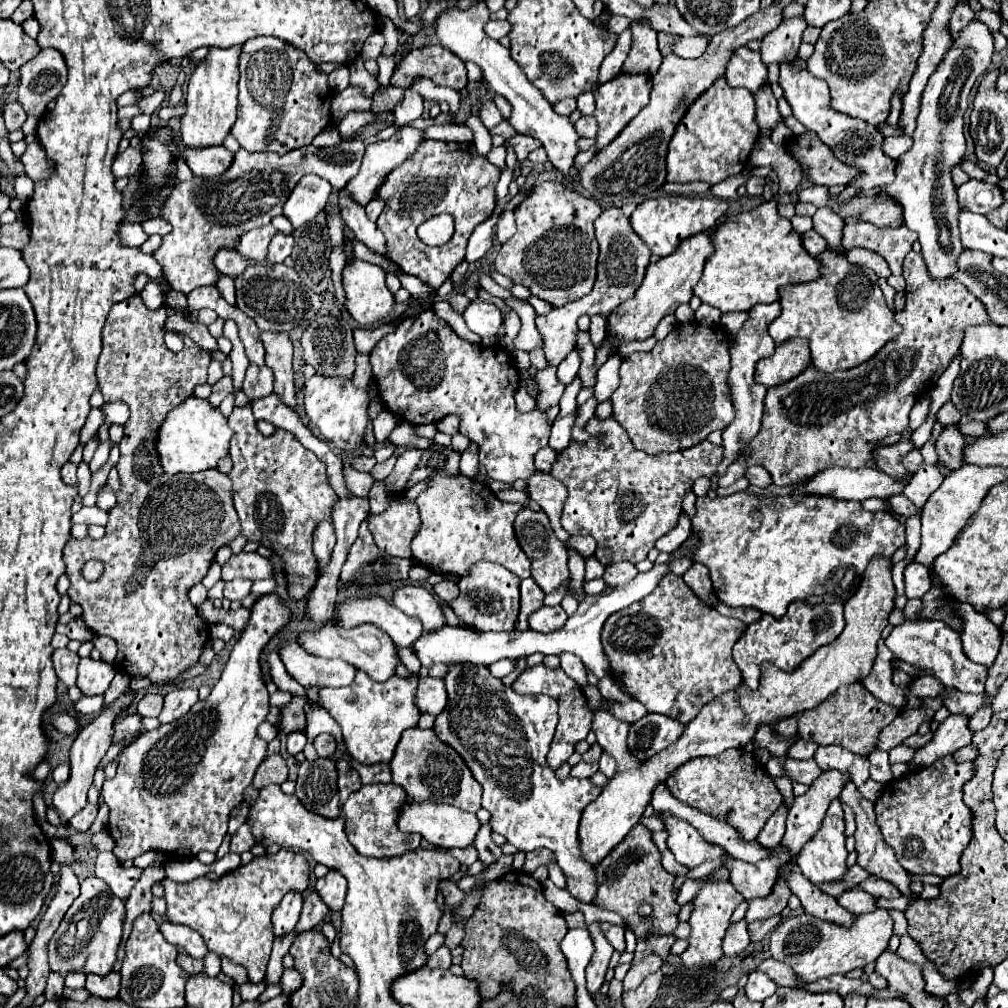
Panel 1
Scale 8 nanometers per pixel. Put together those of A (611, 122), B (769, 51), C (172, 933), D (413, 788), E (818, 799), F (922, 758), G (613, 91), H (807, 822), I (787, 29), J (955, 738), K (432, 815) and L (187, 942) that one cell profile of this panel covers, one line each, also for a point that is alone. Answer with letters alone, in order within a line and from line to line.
A G
B I
C L
D
E H
F J
K

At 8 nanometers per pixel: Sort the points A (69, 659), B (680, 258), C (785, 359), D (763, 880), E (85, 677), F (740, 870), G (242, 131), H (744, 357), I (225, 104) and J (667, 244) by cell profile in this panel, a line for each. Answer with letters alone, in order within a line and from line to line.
A
B
C
D F
E
G
H
I
J

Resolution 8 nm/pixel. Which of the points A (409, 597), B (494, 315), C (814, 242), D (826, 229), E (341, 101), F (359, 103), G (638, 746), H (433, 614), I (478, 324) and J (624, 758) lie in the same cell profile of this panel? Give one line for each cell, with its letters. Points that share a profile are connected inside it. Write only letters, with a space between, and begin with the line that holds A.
A H
B I
C
D
E F
G
J

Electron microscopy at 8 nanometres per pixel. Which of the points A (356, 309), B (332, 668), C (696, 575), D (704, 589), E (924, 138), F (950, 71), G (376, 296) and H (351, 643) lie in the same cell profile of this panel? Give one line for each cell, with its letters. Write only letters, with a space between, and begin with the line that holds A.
A G
B
C D
E F
H

